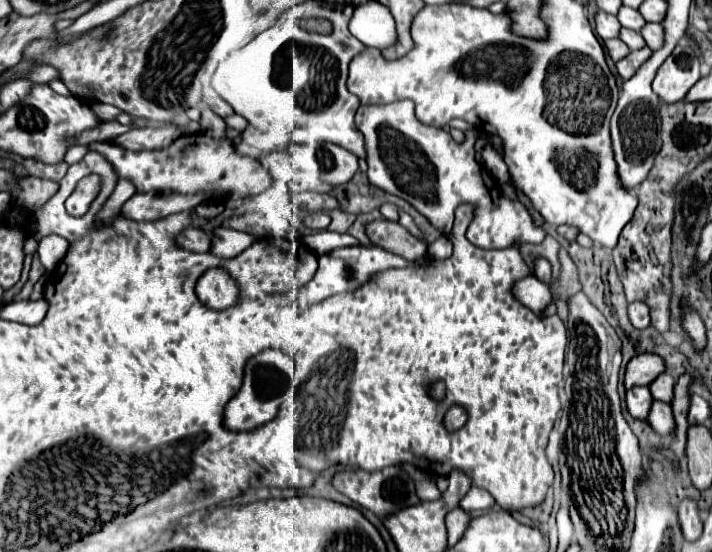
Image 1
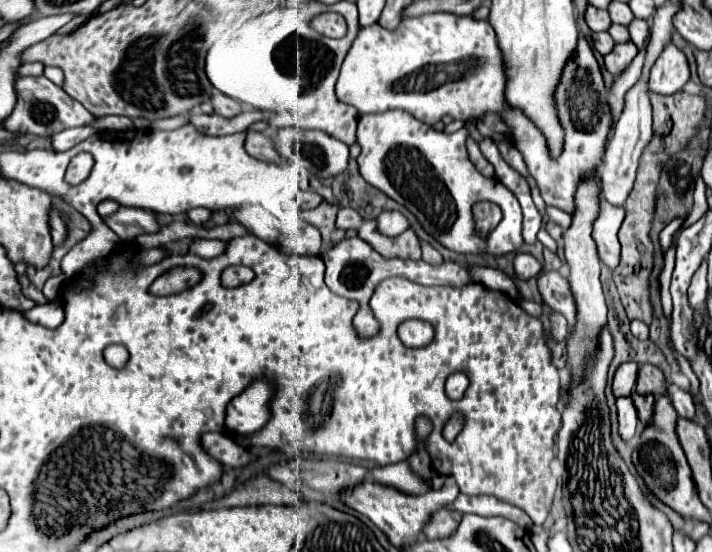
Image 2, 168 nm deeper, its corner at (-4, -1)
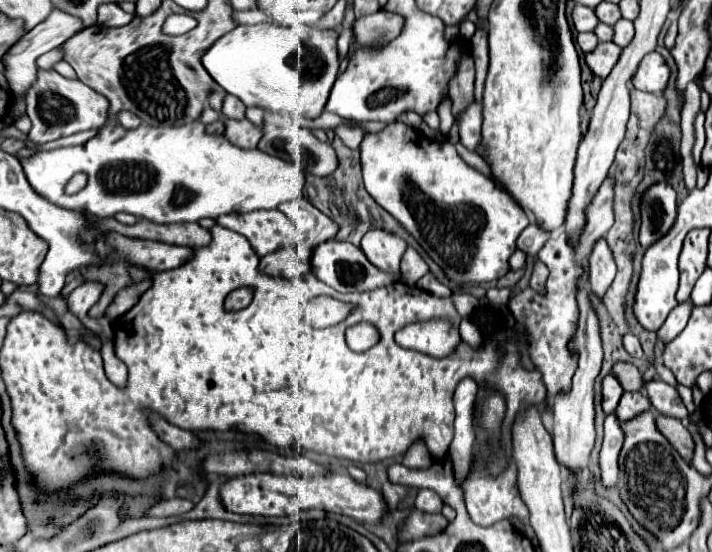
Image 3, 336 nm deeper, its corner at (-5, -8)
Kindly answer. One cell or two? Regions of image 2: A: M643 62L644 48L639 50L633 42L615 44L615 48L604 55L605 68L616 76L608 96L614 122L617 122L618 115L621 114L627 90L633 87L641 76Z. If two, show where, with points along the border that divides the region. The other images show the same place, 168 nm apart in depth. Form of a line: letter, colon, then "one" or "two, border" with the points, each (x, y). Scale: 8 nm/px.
A: two, border (639, 50), (628, 65), (616, 76)

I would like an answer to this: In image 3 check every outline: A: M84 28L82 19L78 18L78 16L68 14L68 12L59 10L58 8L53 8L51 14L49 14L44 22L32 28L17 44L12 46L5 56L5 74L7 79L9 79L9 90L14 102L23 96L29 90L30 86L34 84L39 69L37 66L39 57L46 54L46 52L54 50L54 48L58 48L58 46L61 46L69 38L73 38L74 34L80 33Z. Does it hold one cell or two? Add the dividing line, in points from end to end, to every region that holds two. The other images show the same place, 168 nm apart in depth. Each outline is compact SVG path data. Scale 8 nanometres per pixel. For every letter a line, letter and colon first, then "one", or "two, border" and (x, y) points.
A: one

